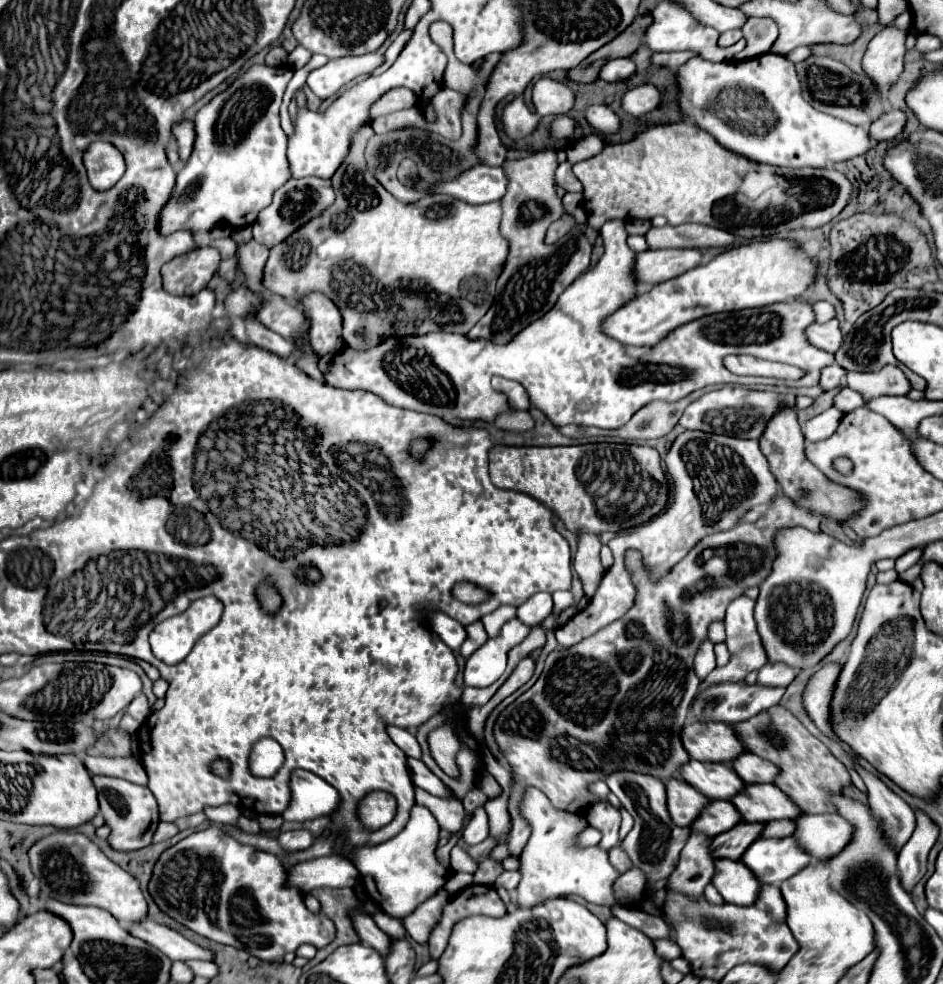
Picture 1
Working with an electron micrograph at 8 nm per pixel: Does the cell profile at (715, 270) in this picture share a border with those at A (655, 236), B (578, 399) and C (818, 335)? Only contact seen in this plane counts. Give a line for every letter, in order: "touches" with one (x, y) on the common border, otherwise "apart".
A: touches (727, 247)
B: touches (673, 330)
C: apart

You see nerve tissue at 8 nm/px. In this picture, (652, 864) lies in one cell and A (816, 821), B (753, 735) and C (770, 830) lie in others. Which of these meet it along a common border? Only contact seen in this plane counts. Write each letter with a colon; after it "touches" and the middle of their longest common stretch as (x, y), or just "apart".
A: apart
B: apart
C: apart

